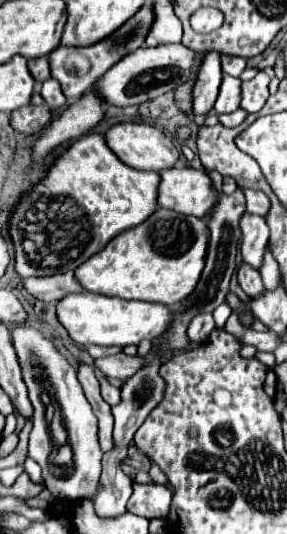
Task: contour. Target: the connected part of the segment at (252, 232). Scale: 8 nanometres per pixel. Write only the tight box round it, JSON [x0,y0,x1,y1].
[241,214,269,270]

